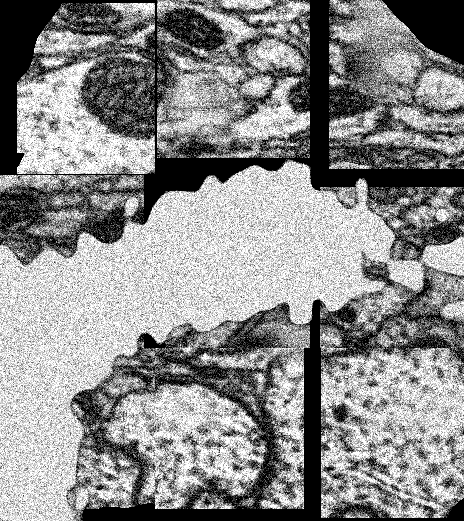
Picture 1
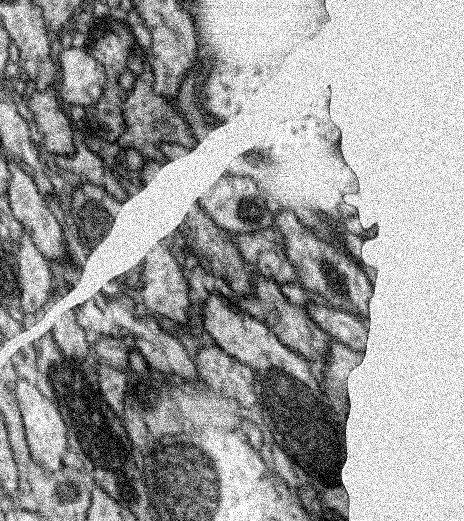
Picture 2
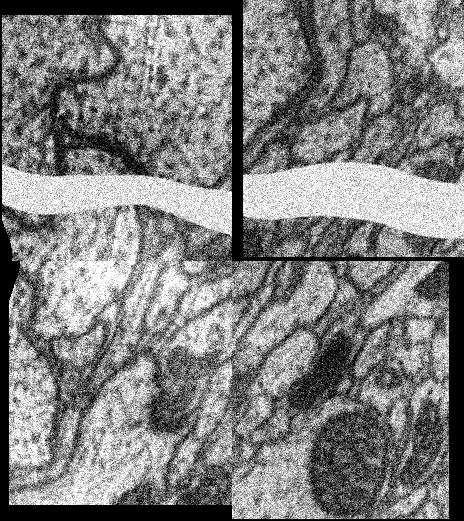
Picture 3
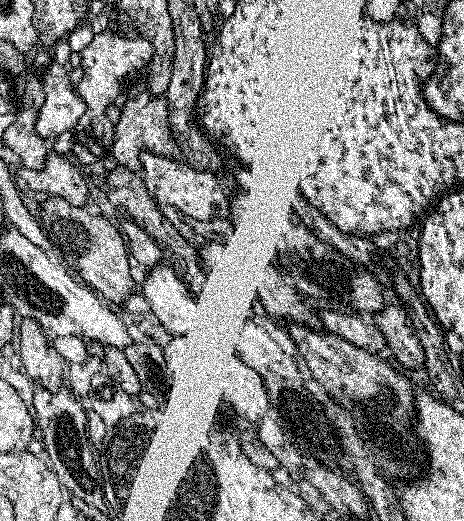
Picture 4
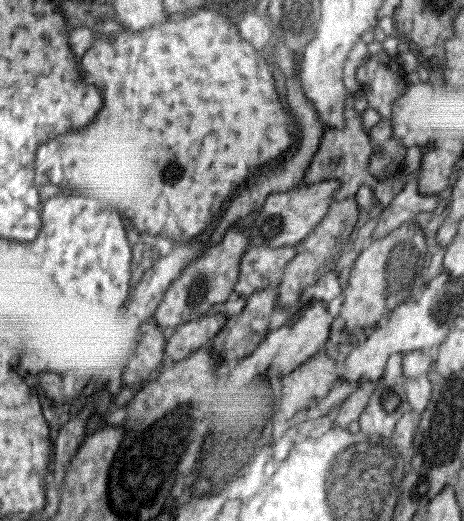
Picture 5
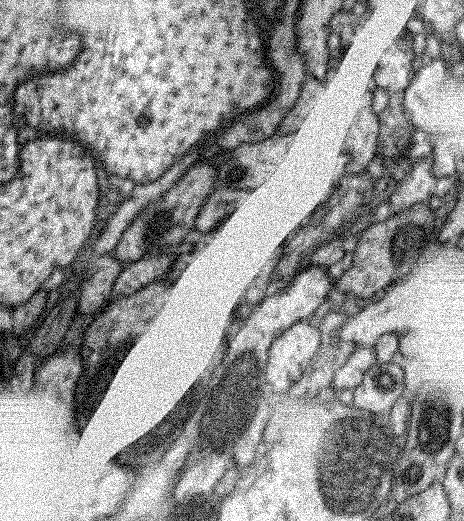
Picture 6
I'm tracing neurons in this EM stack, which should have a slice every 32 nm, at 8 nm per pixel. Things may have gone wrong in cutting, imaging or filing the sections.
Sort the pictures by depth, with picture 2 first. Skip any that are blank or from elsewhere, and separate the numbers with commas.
2, 5, 6, 1, 4, 3

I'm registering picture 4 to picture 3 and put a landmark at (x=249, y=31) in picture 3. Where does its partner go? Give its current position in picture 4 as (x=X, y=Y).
(x=250, y=61)

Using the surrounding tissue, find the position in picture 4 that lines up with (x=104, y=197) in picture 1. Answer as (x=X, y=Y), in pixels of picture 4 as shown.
(x=290, y=469)

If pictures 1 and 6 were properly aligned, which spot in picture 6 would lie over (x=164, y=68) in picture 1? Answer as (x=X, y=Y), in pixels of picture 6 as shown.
(x=384, y=430)

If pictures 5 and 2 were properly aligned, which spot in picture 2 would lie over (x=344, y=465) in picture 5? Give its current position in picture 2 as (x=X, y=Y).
(x=200, y=464)

